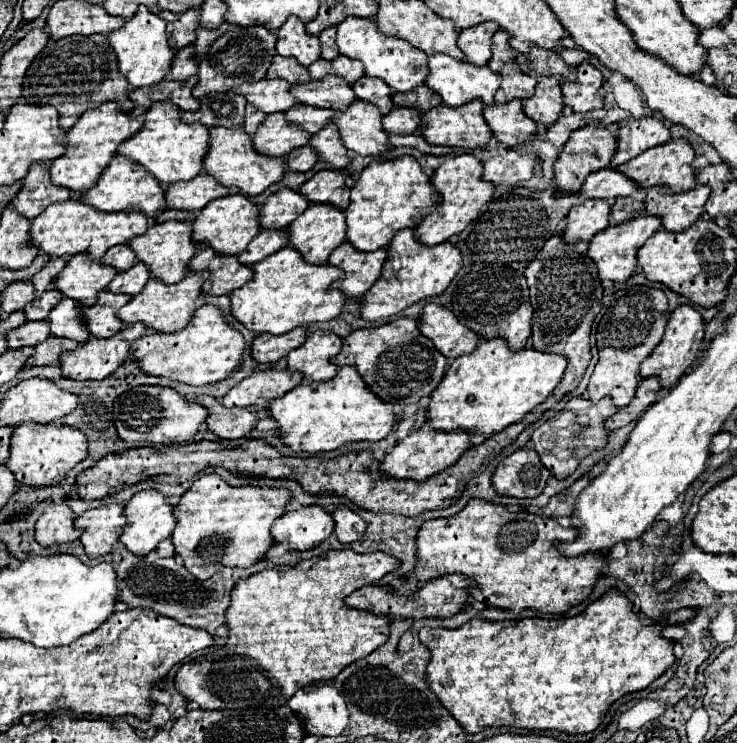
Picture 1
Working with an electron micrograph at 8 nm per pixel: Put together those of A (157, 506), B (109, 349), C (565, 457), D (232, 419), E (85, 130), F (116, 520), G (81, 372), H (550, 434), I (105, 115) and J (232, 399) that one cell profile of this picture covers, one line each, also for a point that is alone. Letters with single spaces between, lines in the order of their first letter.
A
B G
C H
D
E I
F
J

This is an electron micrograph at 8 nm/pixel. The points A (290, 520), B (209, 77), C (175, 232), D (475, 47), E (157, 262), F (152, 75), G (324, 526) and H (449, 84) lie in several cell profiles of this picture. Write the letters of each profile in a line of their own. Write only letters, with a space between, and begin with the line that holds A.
A G
B
C E
D
F
H

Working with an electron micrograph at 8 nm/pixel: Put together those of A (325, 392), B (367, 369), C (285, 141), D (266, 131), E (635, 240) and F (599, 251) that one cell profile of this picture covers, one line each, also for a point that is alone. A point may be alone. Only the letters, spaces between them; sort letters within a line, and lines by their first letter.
A
B
C D
E F

